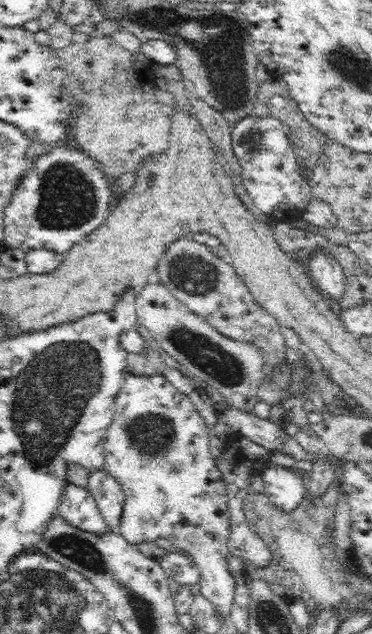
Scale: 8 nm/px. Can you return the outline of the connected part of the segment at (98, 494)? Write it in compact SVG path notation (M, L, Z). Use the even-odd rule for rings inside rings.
M105 470L94 471L90 473L87 489L94 496L108 530L118 532L125 499L120 483Z

